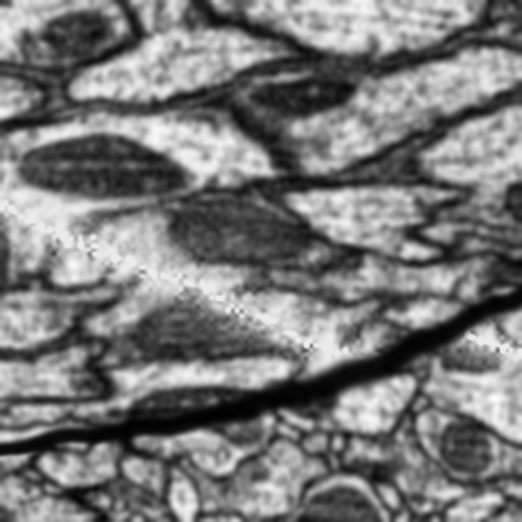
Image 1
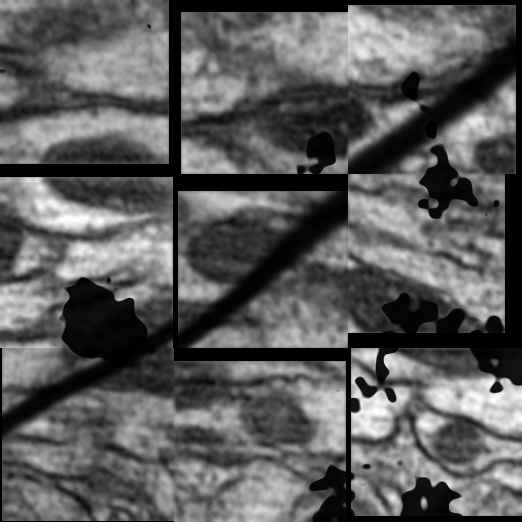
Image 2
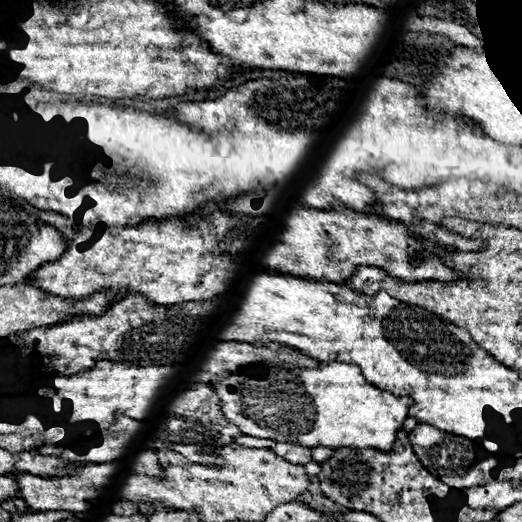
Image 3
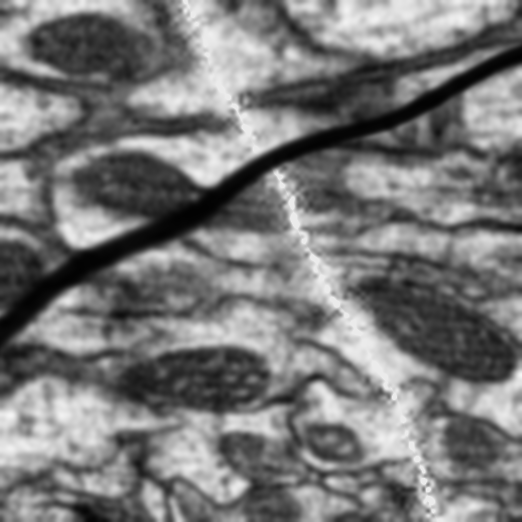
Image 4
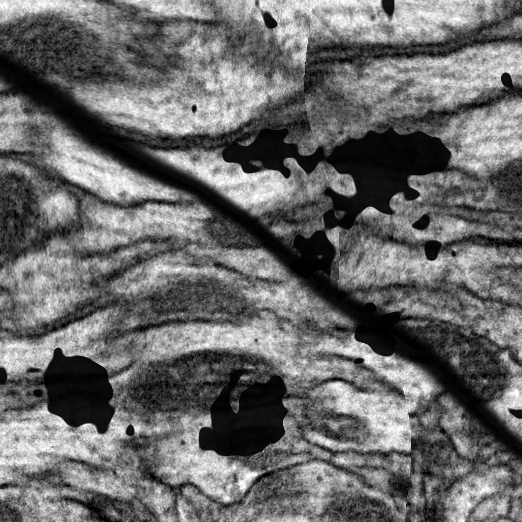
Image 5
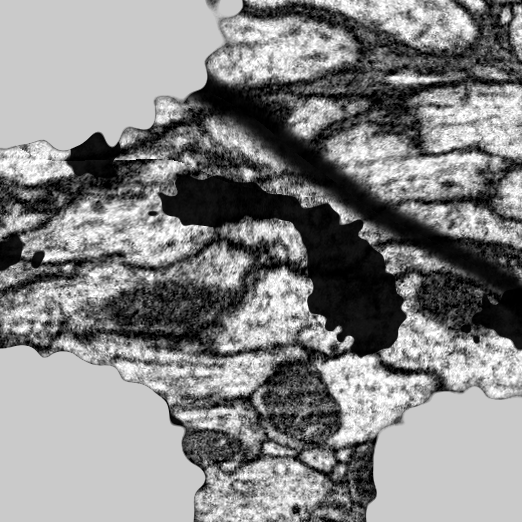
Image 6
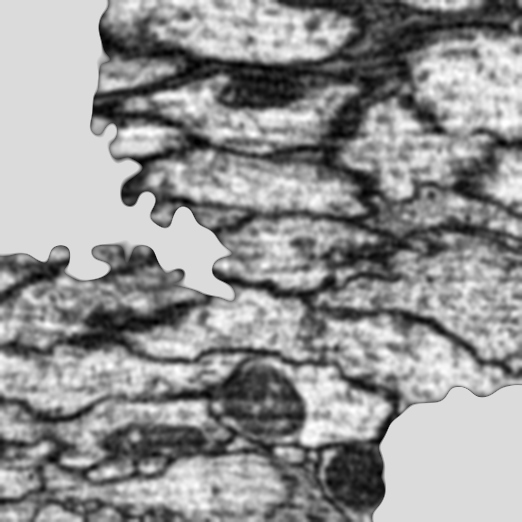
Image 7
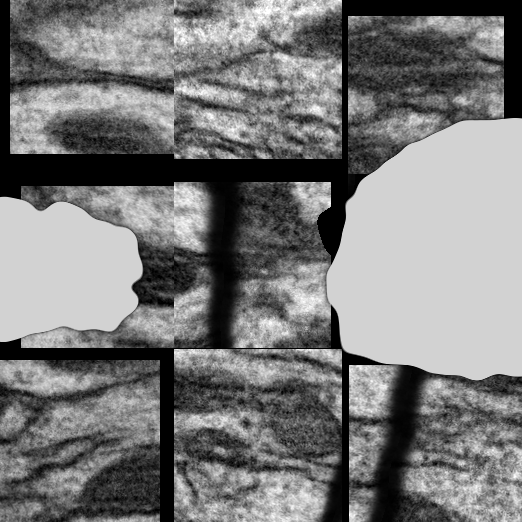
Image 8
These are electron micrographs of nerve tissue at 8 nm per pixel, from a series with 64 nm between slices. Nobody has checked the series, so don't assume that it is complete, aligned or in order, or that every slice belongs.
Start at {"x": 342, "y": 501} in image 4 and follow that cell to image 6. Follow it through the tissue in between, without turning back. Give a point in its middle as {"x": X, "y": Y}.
{"x": 285, "y": 493}

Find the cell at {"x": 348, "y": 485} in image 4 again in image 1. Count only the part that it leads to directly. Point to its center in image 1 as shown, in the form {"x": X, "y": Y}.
{"x": 318, "y": 445}

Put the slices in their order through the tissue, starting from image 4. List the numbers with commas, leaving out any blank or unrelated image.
4, 5, 1, 2, 8, 3, 6, 7

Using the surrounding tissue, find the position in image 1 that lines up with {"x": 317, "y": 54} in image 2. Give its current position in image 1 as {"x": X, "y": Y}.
{"x": 298, "y": 27}

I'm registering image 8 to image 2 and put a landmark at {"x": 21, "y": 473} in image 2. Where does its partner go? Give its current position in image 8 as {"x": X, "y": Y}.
{"x": 217, "y": 143}

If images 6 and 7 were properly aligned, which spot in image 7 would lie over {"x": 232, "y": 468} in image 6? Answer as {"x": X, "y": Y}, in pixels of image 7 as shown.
{"x": 204, "y": 461}

